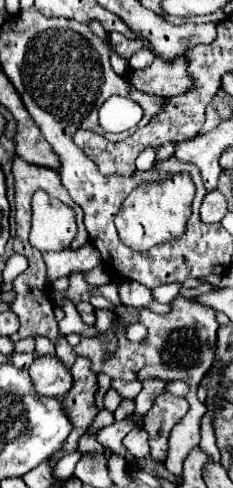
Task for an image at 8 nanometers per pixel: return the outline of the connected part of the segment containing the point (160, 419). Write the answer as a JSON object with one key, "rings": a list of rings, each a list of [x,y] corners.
{"rings":[[[163,393],[157,397],[155,405],[151,411],[145,415],[145,425],[149,433],[149,447],[151,447],[151,457],[155,461],[165,461],[167,457],[167,437],[173,429],[173,425],[187,413],[187,401],[179,399],[171,393]]]}

